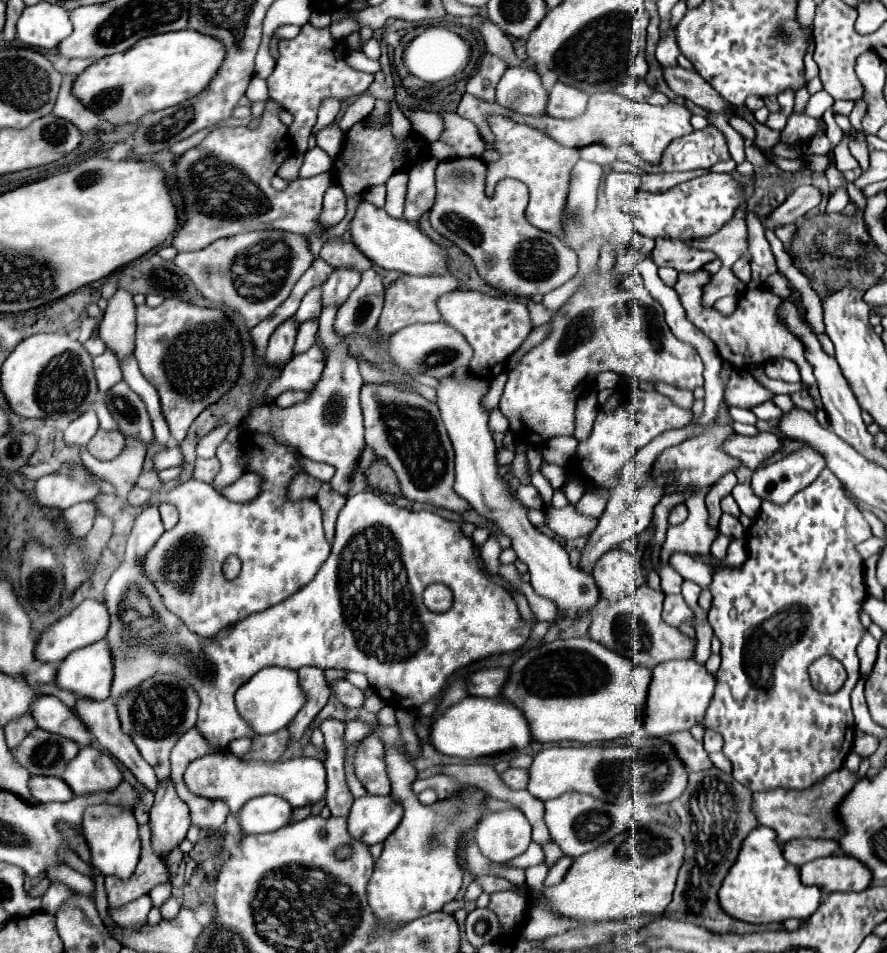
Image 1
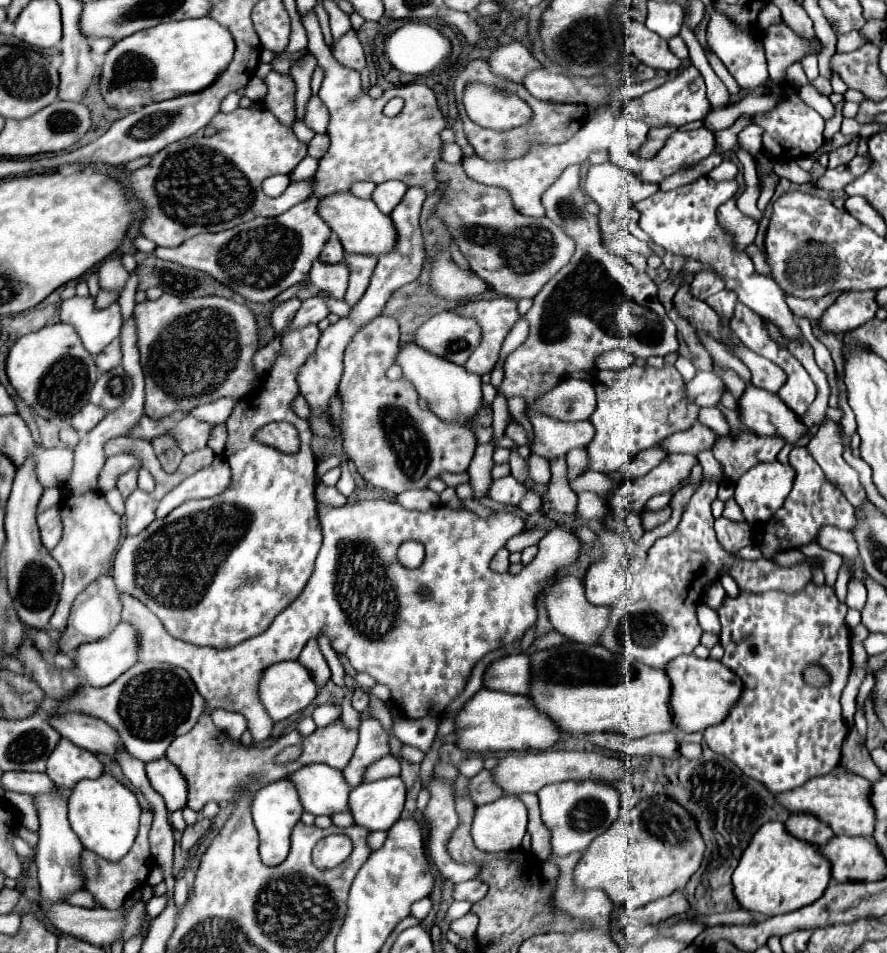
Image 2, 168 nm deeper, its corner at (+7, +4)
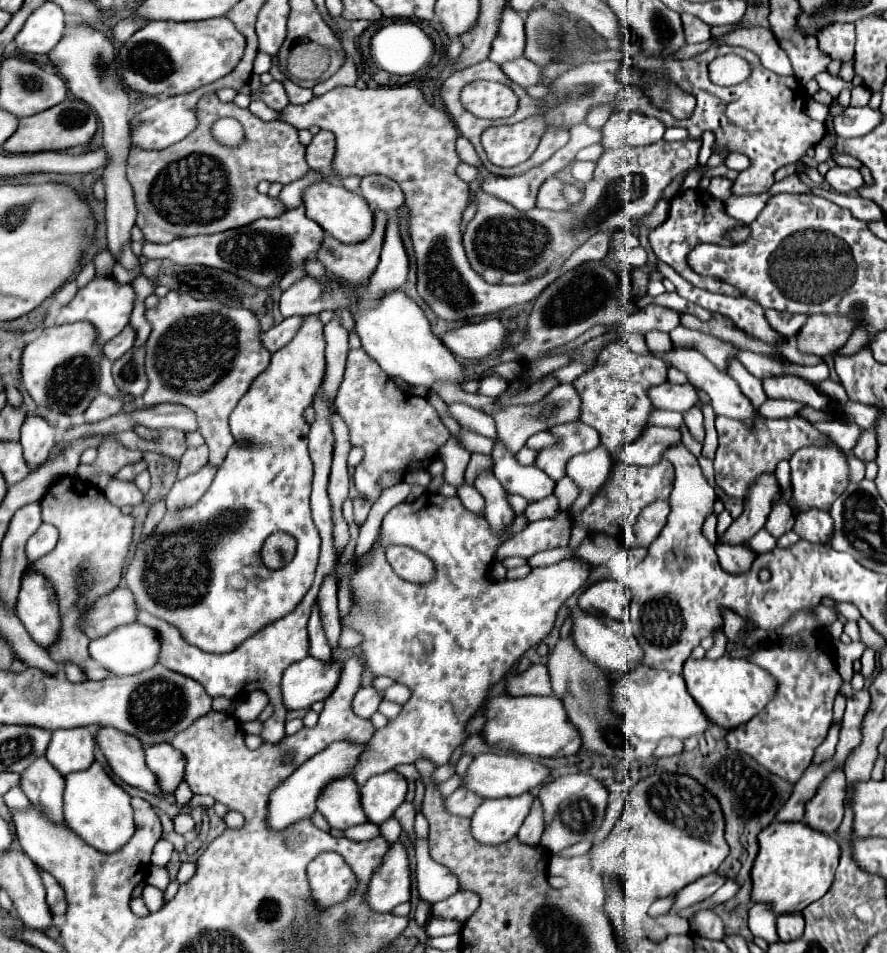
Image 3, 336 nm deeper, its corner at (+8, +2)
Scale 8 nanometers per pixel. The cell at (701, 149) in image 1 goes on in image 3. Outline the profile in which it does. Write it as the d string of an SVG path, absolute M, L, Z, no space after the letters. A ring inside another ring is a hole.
M664 141L648 147L616 147L616 151L604 151L598 159L594 179L586 185L584 201L572 205L566 213L530 209L526 213L514 209L510 203L488 195L478 189L472 201L476 203L476 215L464 231L464 249L472 269L486 283L522 285L556 267L562 267L568 255L576 251L590 235L602 229L630 227L634 219L646 215L658 199L662 199L664 187L674 175L694 169L698 165L702 141Z

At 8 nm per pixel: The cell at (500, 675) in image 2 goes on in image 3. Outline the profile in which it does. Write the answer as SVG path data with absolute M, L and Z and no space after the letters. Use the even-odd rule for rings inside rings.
M530 665L524 673L514 673L506 681L508 695L552 695L546 665Z

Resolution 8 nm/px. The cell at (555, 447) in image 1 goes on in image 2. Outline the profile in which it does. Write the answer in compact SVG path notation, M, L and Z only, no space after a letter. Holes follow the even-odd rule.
M565 459L551 461L551 481L547 485L547 493L543 497L541 515L547 515L549 511L571 515L577 509L577 495L567 485L567 465Z

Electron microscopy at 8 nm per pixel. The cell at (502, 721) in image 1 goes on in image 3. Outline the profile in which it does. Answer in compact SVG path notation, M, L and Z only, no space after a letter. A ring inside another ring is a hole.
M498 695L498 697L488 699L486 709L484 709L484 717L486 717L486 723L482 729L482 737L488 745L492 745L496 749L504 749L504 751L520 753L520 755L530 755L530 757L566 757L566 755L574 755L582 745L578 731L572 727L570 719L566 717L564 705L554 695L550 695L550 697Z

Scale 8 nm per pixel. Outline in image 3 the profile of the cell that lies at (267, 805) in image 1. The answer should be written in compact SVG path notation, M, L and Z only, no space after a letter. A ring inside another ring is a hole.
M338 741L332 743L328 749L324 749L322 753L314 755L312 759L308 759L304 765L300 765L288 779L284 779L272 793L268 799L268 813L266 813L266 823L270 831L282 831L288 825L300 821L300 819L308 819L314 811L316 811L316 797L322 791L324 785L328 785L332 779L338 777L348 777L352 773L352 767L358 761L358 755L364 751L364 745L354 745L348 741Z

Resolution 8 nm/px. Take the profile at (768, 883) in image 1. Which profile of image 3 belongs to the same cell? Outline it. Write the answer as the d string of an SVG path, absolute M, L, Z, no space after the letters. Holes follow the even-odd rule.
M770 823L758 835L758 855L754 859L750 877L754 903L770 905L776 915L800 913L812 901L820 899L834 881L834 871L840 859L840 845L836 839L810 829L806 823Z

